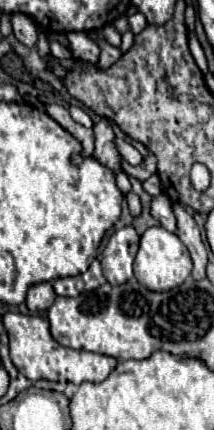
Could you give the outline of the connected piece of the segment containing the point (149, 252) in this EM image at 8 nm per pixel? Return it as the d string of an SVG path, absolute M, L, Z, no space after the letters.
M152 226L140 236L140 248L134 258L134 276L140 284L154 292L168 292L180 286L192 272L192 260L180 238L162 226Z

